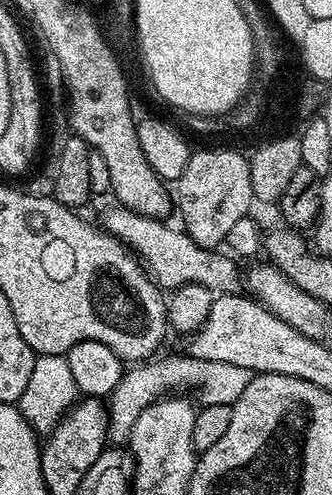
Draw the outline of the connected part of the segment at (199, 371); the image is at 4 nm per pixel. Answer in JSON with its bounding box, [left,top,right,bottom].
[107,355,254,442]

